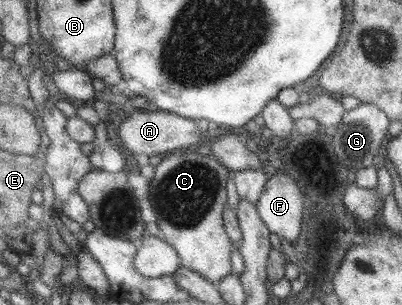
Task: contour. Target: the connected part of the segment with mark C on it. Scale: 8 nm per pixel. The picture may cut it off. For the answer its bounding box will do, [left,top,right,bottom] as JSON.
[148,153,234,286]

